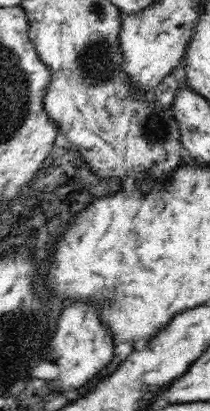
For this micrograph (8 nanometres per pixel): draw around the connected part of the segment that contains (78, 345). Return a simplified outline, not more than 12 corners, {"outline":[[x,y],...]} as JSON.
{"outline":[[93,304],[58,318],[50,360],[59,392],[99,378],[114,362],[110,330]]}

